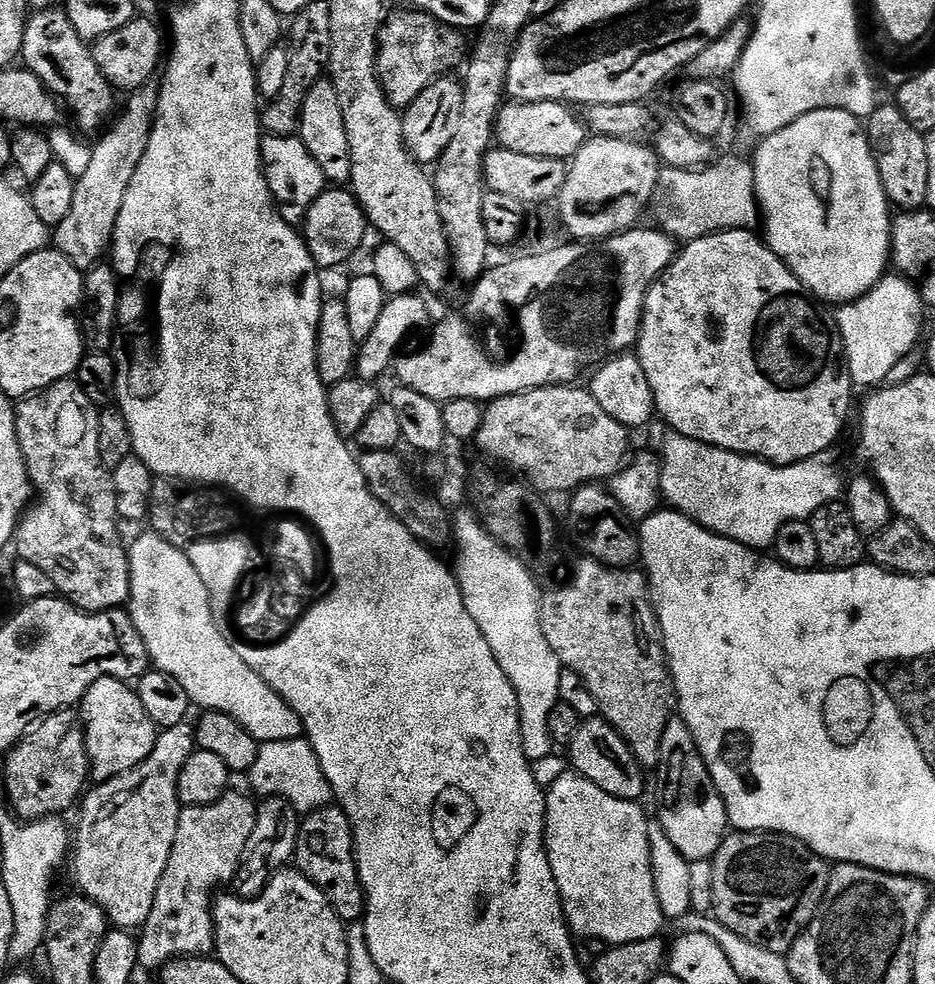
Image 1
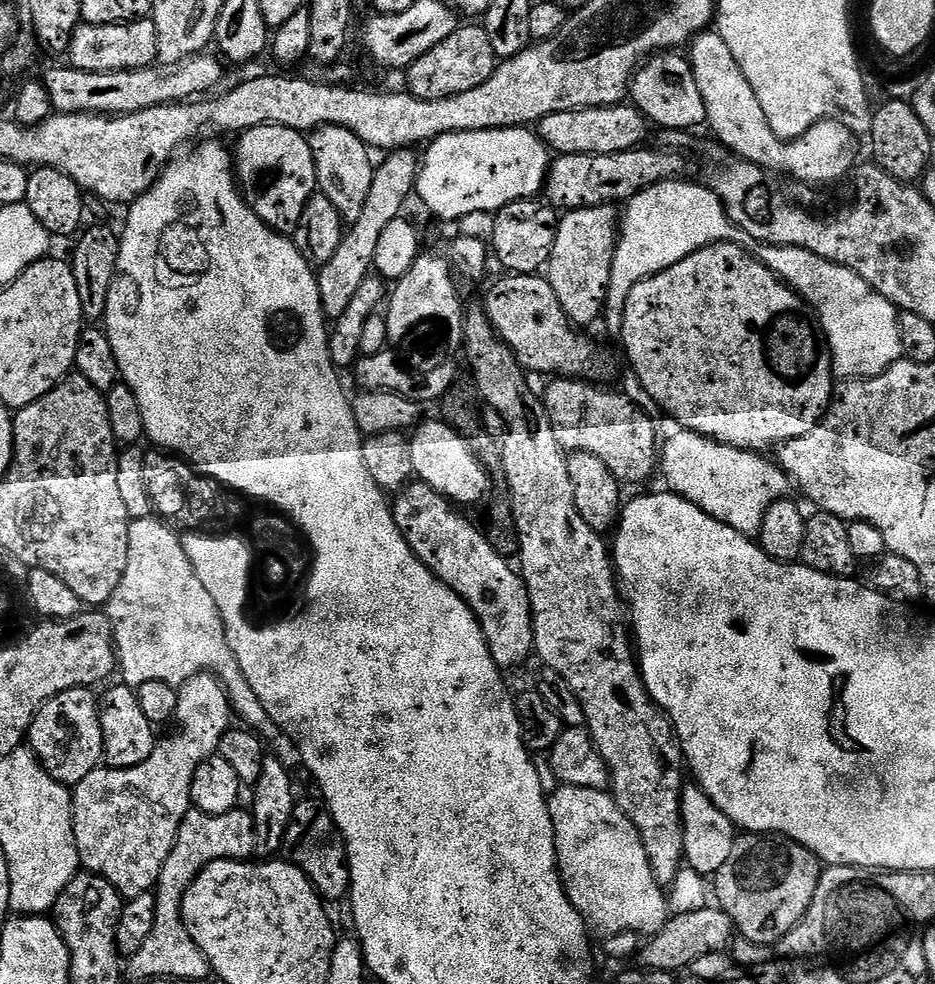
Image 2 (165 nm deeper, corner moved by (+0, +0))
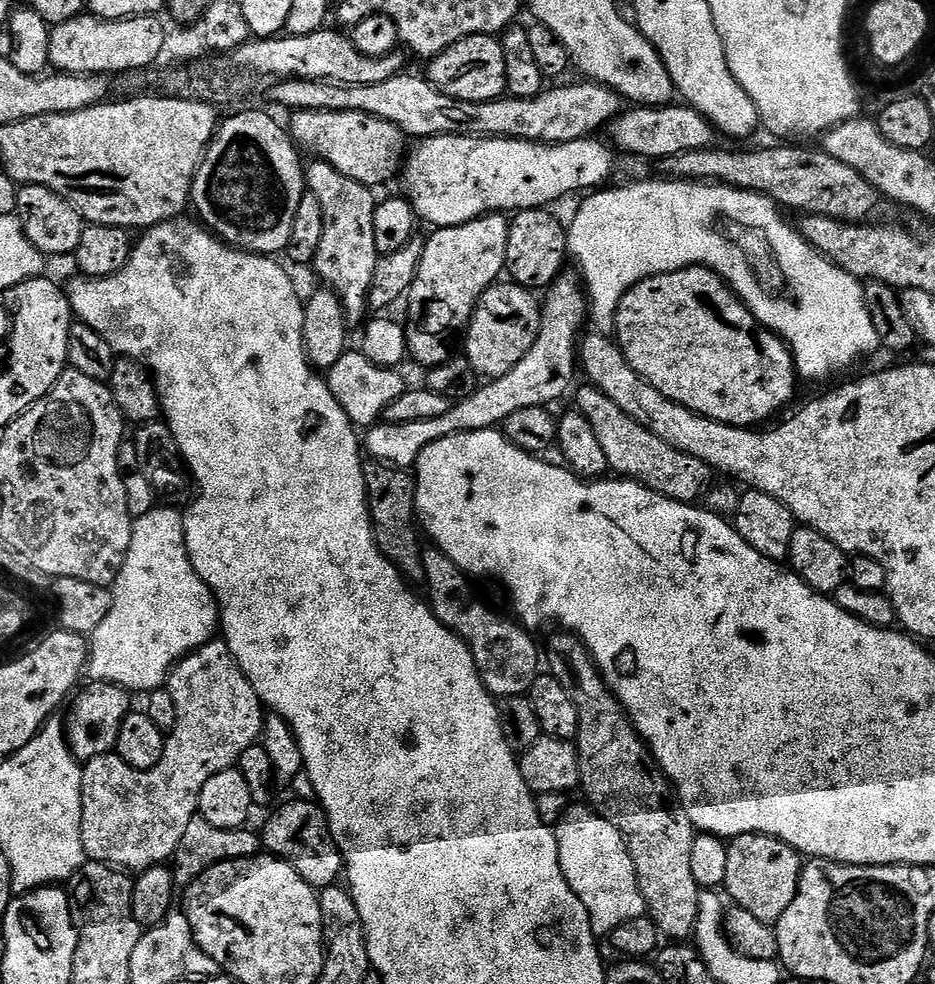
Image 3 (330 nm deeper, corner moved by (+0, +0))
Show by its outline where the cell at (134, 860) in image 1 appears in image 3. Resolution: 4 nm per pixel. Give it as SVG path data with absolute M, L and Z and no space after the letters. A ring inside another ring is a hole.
M214 638L185 656L173 668L166 687L174 698L178 718L174 730L165 739L164 753L158 766L143 770L131 768L121 756L115 754L99 756L83 765L82 846L89 861L110 864L132 874L171 861L178 842L182 842L182 834L186 834L186 826L197 819L202 786L206 786L214 774L237 767L241 754L261 739L266 709L223 639Z

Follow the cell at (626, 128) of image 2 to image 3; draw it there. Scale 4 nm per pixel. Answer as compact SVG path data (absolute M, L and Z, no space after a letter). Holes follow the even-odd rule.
M673 102L667 106L632 106L629 109L629 112L628 109L621 111L612 121L611 143L621 153L629 152L630 155L641 156L644 160L659 162L674 154L686 154L686 150L710 148L715 141L712 139L717 139L718 136L712 123L701 112L696 112L680 102Z

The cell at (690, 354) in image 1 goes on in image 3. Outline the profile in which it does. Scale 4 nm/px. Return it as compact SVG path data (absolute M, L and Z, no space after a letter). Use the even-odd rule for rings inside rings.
M703 266L680 268L676 272L663 272L661 276L651 276L642 282L638 282L631 290L624 293L623 298L620 299L620 305L616 311L616 331L614 336L624 352L624 357L630 362L632 369L647 384L657 388L666 398L694 410L700 416L717 420L723 424L729 424L735 428L752 428L753 426L763 425L760 423L763 420L770 419L771 416L778 415L791 402L792 395L796 392L798 373L796 363L792 361L791 349L776 333L768 331L767 328L761 328L756 323L748 307L736 297L735 292L711 268Z

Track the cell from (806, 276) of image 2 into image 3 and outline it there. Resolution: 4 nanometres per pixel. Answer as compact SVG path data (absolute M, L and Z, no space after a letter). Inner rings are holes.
M655 178L656 180L644 180L641 184L628 184L625 188L605 187L603 190L593 191L585 195L572 220L572 225L567 225L568 254L578 267L584 271L582 275L583 285L586 287L586 295L590 305L590 324L597 333L611 337L616 331L616 311L620 305L620 299L624 293L631 290L638 282L642 282L651 276L661 276L663 272L676 272L680 268L695 268L703 266L711 268L717 276L721 277L725 284L735 292L736 297L750 310L756 323L761 328L776 333L792 351L792 361L796 363L797 373L808 380L824 380L835 372L844 372L851 364L859 362L863 356L868 356L872 351L880 348L878 330L874 330L874 322L870 322L870 310L866 310L864 301L864 284L856 277L846 274L837 264L831 264L821 252L811 248L806 238L801 234L799 227L788 225L788 220L783 211L770 198L757 192L747 192L741 188L728 188L725 184L715 182L697 182L695 180L674 180L671 178Z

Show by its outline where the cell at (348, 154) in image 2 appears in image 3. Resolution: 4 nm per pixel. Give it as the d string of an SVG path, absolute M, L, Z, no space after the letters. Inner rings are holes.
M313 159L311 163L306 168L306 188L318 198L324 215L322 243L318 245L314 269L324 283L321 285L335 292L342 302L349 325L356 326L365 319L364 312L369 311L368 291L378 259L374 242L374 214L378 200L372 197L375 196L373 189L354 182L354 178L346 178L346 174L334 170L334 166L324 160Z

